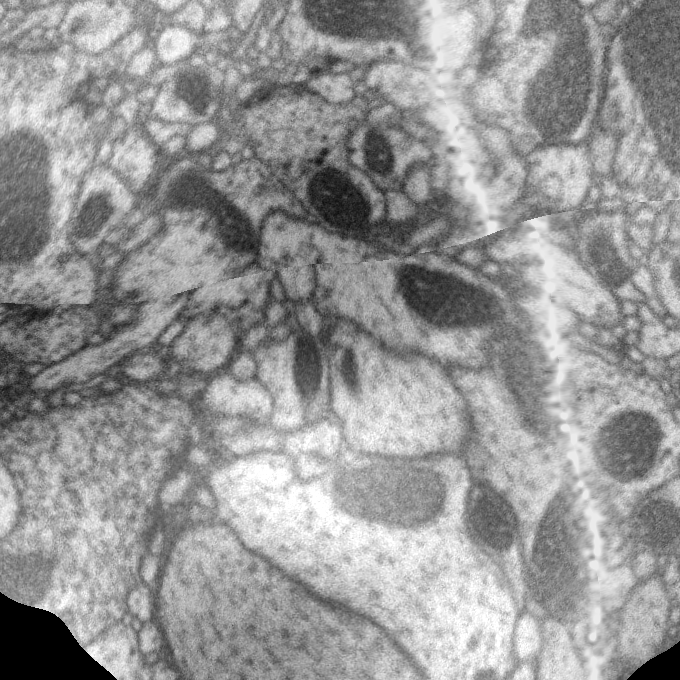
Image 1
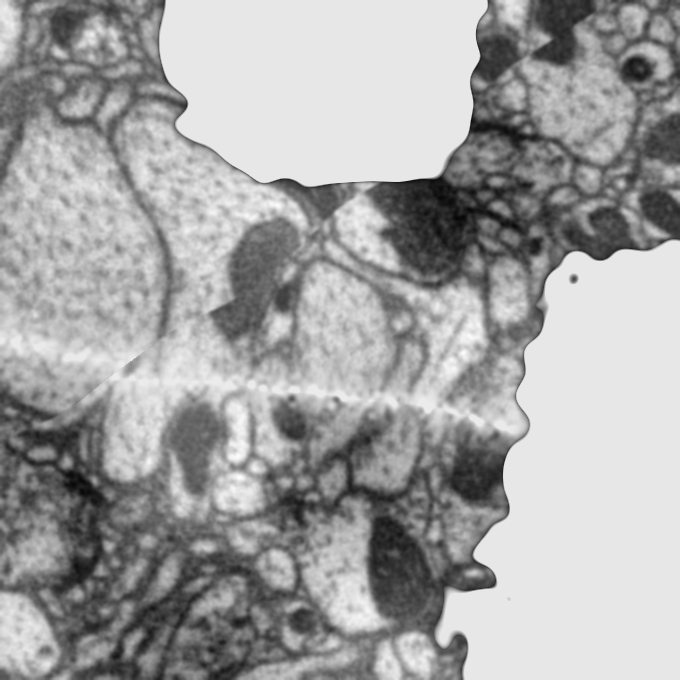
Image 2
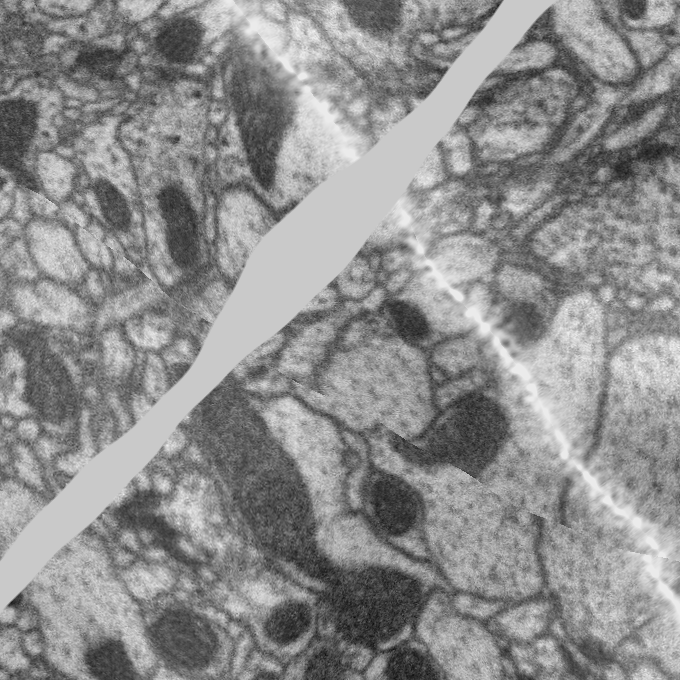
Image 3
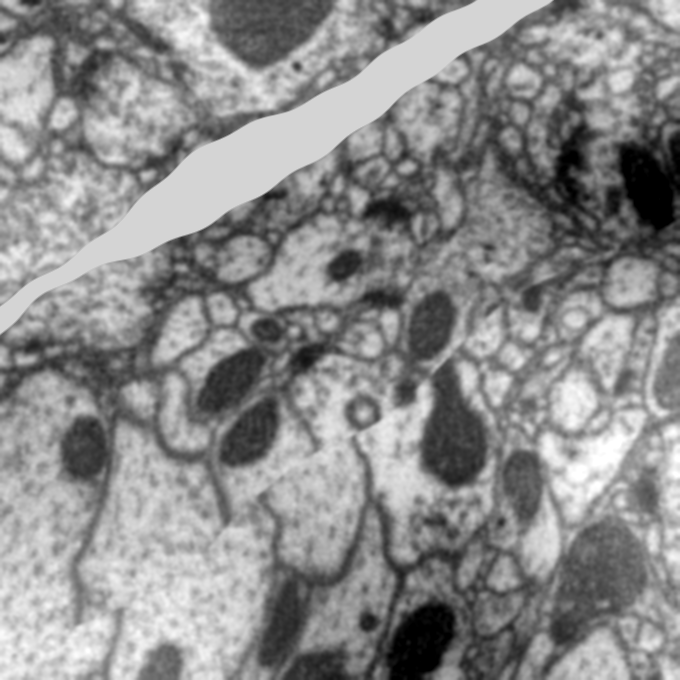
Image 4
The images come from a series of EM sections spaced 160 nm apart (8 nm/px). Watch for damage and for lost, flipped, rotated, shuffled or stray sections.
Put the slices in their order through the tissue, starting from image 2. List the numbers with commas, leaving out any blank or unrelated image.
2, 3, 1, 4

